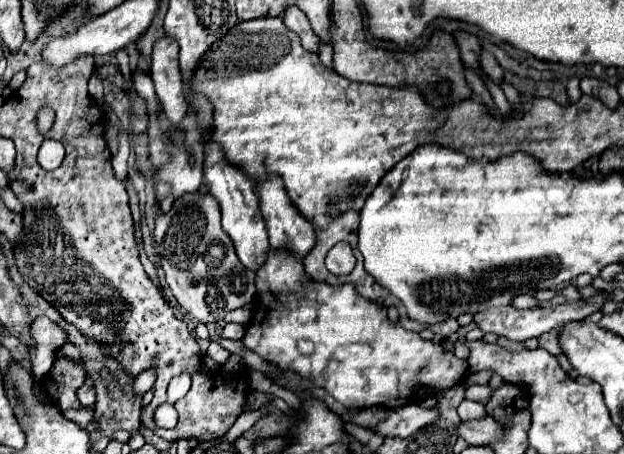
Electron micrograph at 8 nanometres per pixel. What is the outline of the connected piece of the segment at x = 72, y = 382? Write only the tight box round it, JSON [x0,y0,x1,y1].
[42,343,86,411]

